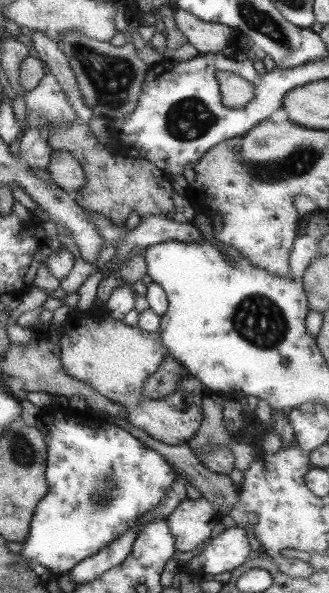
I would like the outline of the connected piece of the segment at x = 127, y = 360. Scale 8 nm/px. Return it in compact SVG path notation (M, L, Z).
M103 307L79 311L67 315L59 333L59 361L64 375L68 375L91 387L110 402L124 408L126 421L154 438L154 440L177 446L192 438L202 420L190 418L190 430L172 430L164 424L152 424L154 418L138 418L134 412L142 406L142 384L148 376L154 375L158 365L168 355L157 332L146 332L138 326L126 326L121 320L114 320Z

